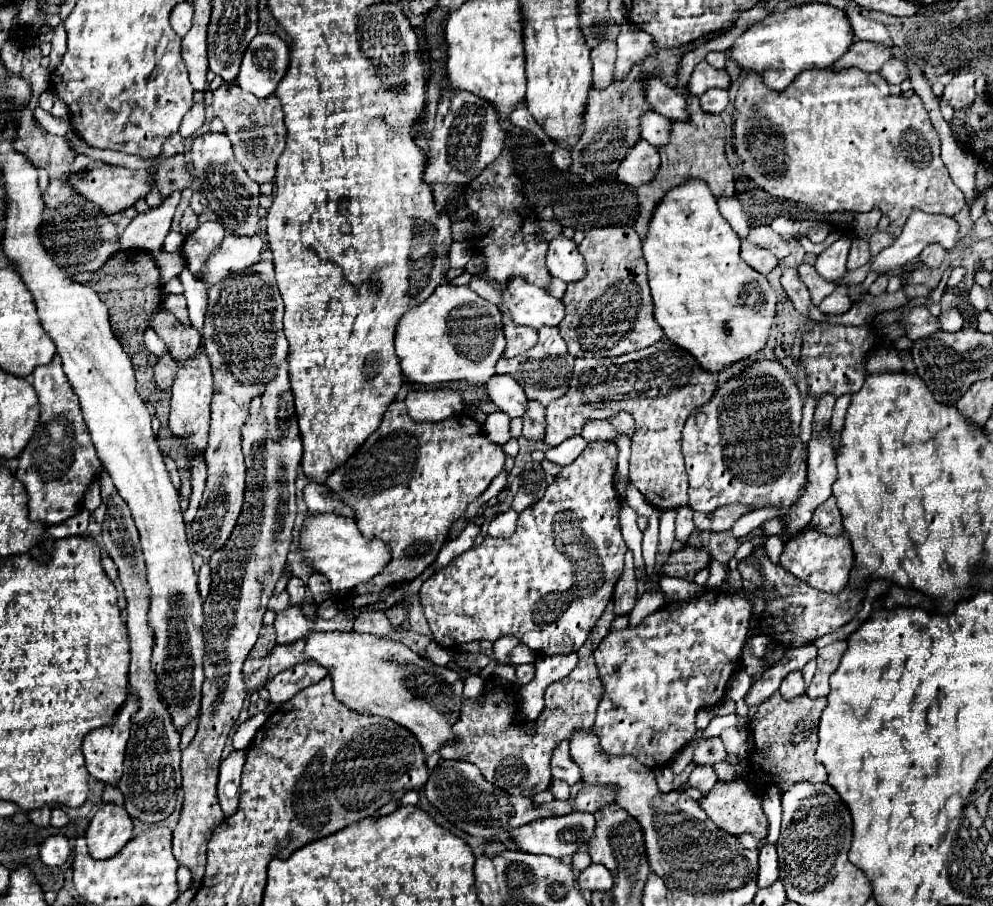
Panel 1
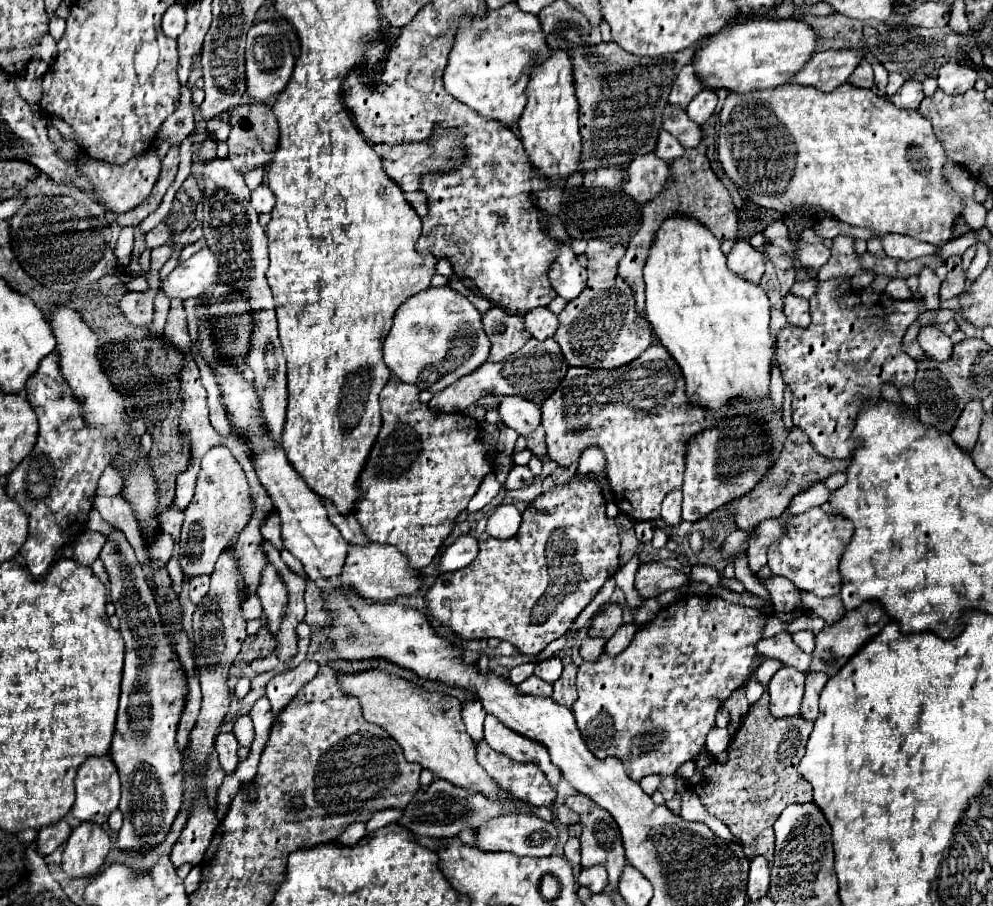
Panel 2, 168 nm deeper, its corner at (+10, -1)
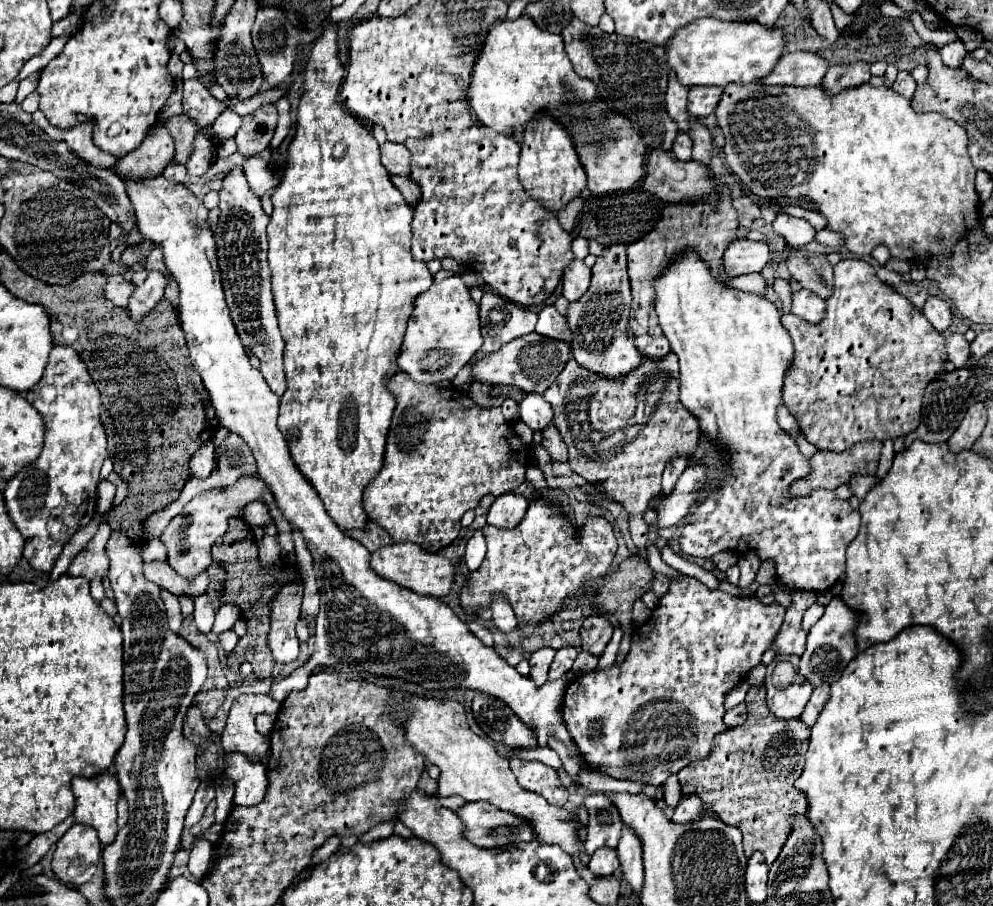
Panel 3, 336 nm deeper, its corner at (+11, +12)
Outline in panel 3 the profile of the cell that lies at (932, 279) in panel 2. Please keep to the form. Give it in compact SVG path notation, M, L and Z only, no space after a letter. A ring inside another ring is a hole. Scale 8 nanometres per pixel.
M929 297L925 307L923 307L923 315L931 321L931 325L943 333L951 327L951 321L953 321L953 311L949 307L947 301L939 299L939 297Z

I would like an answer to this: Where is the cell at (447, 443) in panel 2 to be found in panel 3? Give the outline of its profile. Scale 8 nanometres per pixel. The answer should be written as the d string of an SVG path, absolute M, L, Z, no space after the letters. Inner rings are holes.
M399 371L391 377L389 389L397 397L397 407L387 437L385 463L379 475L365 487L363 505L369 519L381 525L395 543L411 541L437 553L457 539L465 511L475 509L485 495L499 497L517 489L527 479L525 471L533 465L533 457L529 457L531 445L521 441L499 407L475 407L467 393L455 387L439 389L435 385L415 383L407 373Z

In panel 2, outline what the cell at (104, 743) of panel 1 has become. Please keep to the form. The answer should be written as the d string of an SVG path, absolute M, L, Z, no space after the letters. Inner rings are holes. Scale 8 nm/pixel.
M110 754L86 758L76 772L74 784L76 802L72 814L78 820L102 824L118 808L120 778Z

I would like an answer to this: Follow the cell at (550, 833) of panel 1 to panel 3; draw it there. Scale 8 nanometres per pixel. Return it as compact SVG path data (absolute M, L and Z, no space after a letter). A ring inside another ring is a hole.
M483 801L465 803L457 811L457 815L465 827L463 837L467 837L475 847L481 849L507 847L535 839L533 829L525 819L503 813Z

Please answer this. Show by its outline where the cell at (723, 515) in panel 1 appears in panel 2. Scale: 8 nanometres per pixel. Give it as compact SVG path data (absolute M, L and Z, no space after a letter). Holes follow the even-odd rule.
M792 428L778 460L774 462L772 470L764 476L764 482L758 484L750 494L744 494L742 498L728 504L726 514L740 530L752 532L762 520L776 518L778 514L782 514L784 508L790 504L792 496L796 492L800 492L804 486L808 486L810 482L816 482L816 480L824 480L832 472L838 472L838 470L844 472L846 466L848 466L848 460L828 460L822 454L818 454L814 450L812 442L808 442L808 434L804 434L804 430L800 430L800 428Z

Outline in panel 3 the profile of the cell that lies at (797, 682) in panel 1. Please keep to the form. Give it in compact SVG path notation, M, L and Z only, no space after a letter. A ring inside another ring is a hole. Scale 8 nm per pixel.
M769 665L767 667L767 679L765 679L765 687L767 687L767 707L771 709L771 713L779 719L795 719L801 717L809 697L811 697L811 683L807 685L807 681L801 675L795 675L791 685L787 687L775 687L773 685L773 669L777 665Z

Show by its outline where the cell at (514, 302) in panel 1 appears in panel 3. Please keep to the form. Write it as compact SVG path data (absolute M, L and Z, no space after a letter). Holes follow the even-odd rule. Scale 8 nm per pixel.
M553 305L543 307L543 311L539 313L539 321L537 321L535 331L543 337L551 337L557 341L571 343L571 329L569 329L565 317Z

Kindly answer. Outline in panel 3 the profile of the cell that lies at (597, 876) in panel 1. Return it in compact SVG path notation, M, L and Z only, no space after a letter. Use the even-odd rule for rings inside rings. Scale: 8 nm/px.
M599 849L593 853L591 861L589 861L589 869L597 875L597 877L605 877L605 875L613 875L615 869L619 867L619 857L615 849Z

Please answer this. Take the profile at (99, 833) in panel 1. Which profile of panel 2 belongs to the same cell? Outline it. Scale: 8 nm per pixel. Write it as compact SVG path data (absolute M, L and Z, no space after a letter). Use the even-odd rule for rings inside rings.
M82 822L66 840L62 868L68 876L92 876L104 864L112 848L112 838L102 826Z

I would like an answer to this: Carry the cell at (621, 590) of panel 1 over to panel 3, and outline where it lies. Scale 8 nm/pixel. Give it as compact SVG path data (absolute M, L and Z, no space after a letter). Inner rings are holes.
M591 615L583 619L583 627L581 627L583 651L601 657L603 649L611 641L611 635L613 635L613 625L603 615Z

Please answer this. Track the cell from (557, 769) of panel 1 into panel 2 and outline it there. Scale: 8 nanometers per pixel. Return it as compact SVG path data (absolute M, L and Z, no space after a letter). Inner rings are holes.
M490 714L484 720L484 738L494 750L508 754L516 762L528 762L530 760L530 762L538 764L540 770L546 774L550 786L552 788L558 786L560 776L562 776L560 768L552 764L548 748L540 746L540 742L536 742L532 738L524 738L522 734L516 734L514 730L506 728L498 718L494 718Z

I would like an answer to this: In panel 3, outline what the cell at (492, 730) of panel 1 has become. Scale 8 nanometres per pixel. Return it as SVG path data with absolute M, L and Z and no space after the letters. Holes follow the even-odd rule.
M511 759L511 771L517 777L517 783L523 789L535 791L543 795L551 805L565 805L569 797L569 789L565 789L557 777L553 767L543 765L541 761L525 761L525 759Z

